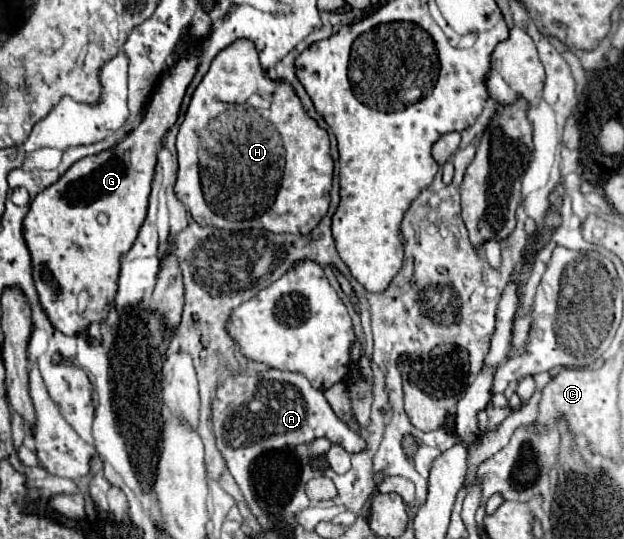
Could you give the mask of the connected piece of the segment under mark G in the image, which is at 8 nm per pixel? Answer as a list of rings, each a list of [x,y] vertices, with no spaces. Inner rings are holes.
[[[185,40],[185,44],[187,48],[181,50],[179,60],[171,68],[169,76],[163,78],[159,92],[151,98],[151,104],[147,106],[141,124],[131,134],[127,134],[117,146],[73,164],[55,184],[51,184],[41,194],[37,194],[37,198],[31,202],[31,210],[23,220],[23,236],[31,252],[33,280],[39,296],[39,304],[47,314],[51,326],[65,336],[77,336],[87,332],[91,324],[99,324],[107,320],[109,310],[113,308],[117,294],[117,278],[121,270],[121,256],[133,246],[137,232],[147,214],[157,152],[161,148],[165,132],[177,120],[183,94],[199,64],[201,46],[191,48],[189,40]],[[99,216],[105,216],[105,222],[99,222]]]

